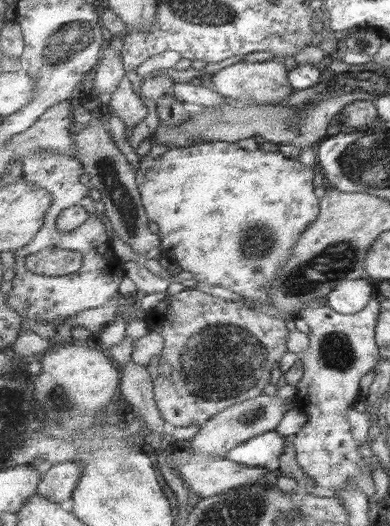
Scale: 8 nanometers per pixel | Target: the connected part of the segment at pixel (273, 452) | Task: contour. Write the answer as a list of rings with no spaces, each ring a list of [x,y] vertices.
[[[268,431],[233,448],[228,454],[225,454],[224,458],[251,467],[277,470],[281,465],[279,457],[285,451],[285,441],[288,438],[277,431]]]

